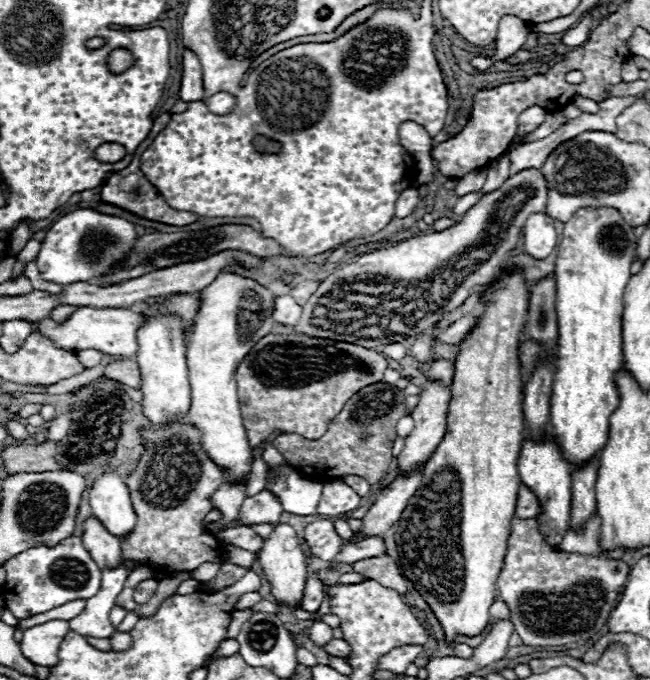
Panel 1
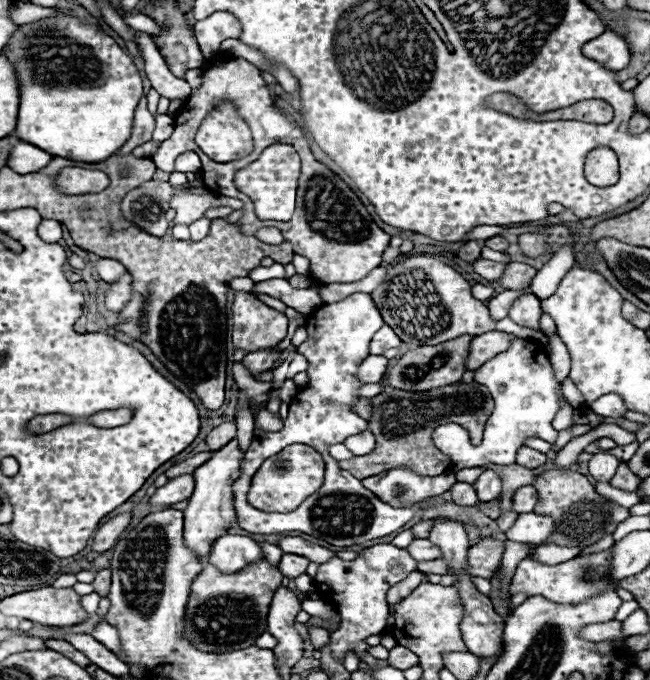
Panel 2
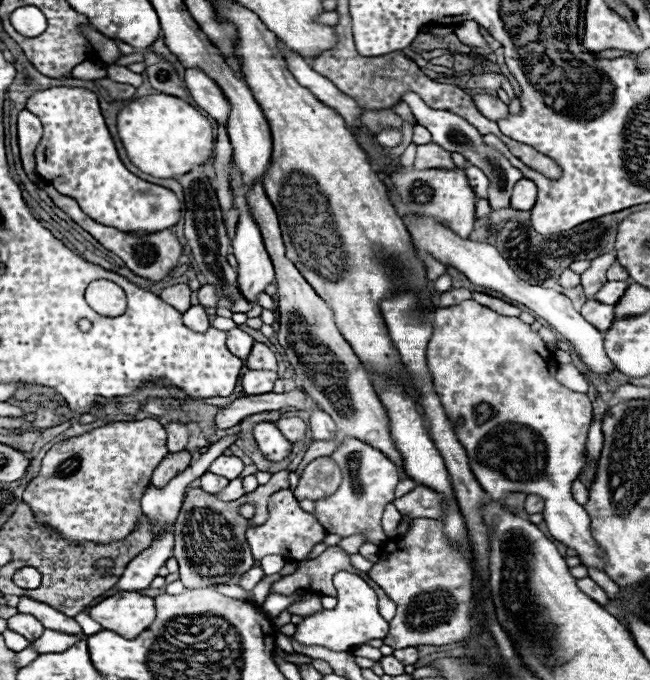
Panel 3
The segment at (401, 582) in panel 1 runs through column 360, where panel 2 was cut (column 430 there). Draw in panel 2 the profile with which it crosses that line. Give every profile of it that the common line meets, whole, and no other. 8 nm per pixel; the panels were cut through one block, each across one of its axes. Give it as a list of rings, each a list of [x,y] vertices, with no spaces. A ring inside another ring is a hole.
[[[442,558],[440,560],[428,560],[428,562],[418,562],[416,570],[422,572],[424,576],[428,576],[428,574],[444,576],[444,574],[448,574],[448,564]]]

